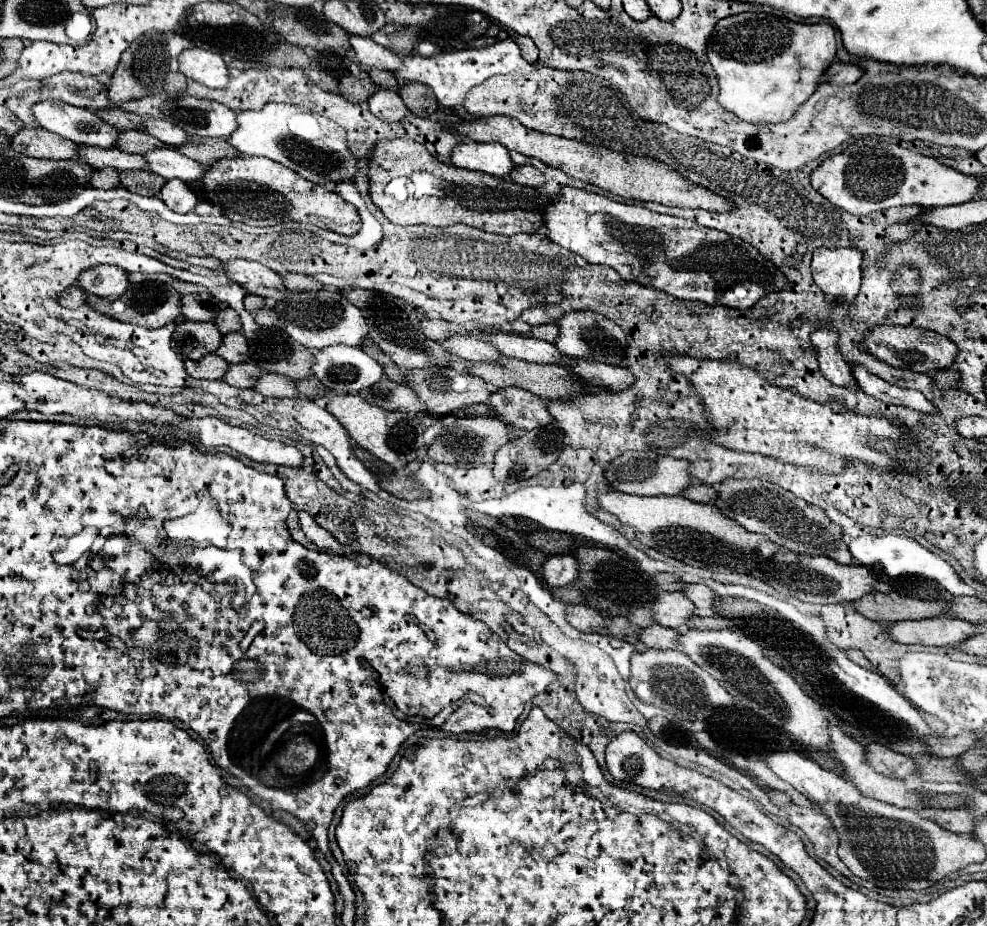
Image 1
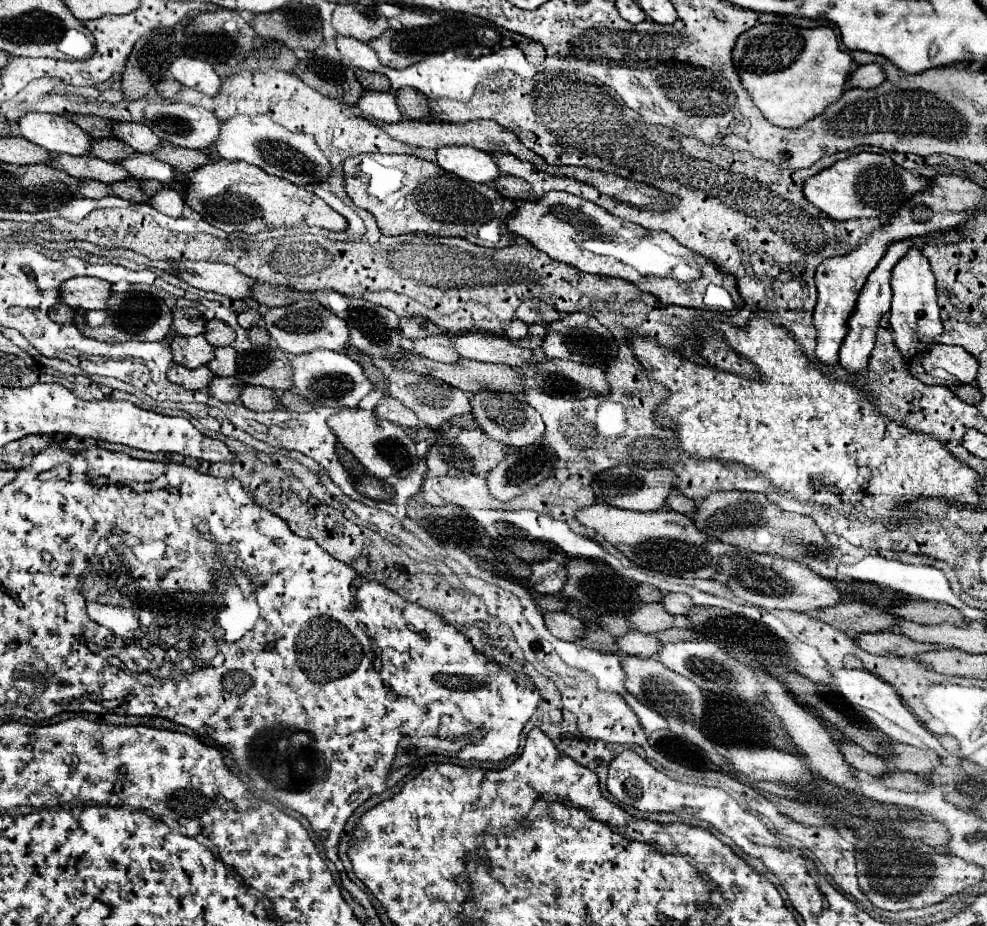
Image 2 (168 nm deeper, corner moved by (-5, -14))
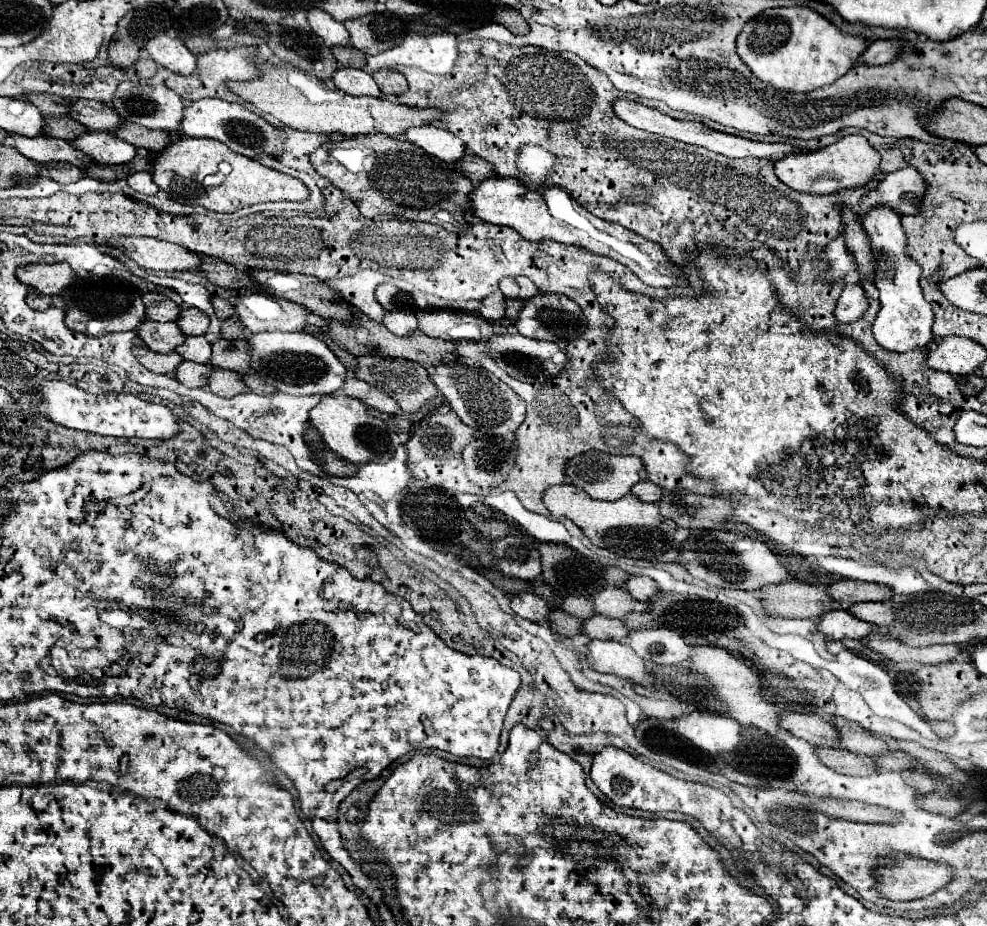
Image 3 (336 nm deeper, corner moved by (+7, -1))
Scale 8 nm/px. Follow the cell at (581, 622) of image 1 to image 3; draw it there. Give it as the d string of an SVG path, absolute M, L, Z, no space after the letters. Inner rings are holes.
M522 593L522 595L514 595L512 601L512 611L528 621L534 621L534 623L540 623L540 621L548 621L548 615L550 615L550 607L548 603L538 597L538 595L532 595L532 593Z

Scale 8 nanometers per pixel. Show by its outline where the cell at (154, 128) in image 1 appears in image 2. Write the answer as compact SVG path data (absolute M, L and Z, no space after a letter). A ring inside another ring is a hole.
M116 122L114 124L114 138L122 140L124 144L132 146L136 152L152 154L156 148L160 148L160 140L152 130L148 130L144 124L136 122Z

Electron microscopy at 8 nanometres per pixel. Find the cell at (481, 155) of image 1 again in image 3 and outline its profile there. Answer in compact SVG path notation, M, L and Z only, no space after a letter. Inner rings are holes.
M426 125L426 127L414 127L408 129L404 135L410 143L422 147L430 155L446 161L446 163L456 163L466 155L464 143L450 131L440 129L436 125Z

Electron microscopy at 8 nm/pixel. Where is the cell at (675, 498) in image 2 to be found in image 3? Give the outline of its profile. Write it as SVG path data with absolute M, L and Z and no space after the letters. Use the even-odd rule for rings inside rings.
M640 481L640 483L636 483L634 487L632 487L632 493L638 497L638 499L642 499L642 501L648 501L648 503L656 503L656 501L660 501L660 497L664 495L664 489L662 487L658 487L658 485L654 485L652 481Z

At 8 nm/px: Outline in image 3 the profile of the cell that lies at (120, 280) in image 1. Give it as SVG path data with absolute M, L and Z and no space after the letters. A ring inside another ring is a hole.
M38 263L20 267L18 279L44 295L62 295L66 287L76 279L76 273L68 263L52 263L52 265Z

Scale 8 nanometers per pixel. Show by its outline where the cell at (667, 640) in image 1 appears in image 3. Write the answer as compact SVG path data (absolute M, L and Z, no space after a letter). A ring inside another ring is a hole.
M594 615L584 621L584 633L590 639L612 639L612 641L622 641L630 635L630 629L620 619L604 617L604 615Z

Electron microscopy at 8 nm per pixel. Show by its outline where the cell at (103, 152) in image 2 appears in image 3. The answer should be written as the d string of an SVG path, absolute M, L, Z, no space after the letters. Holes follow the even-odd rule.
M46 117L44 133L72 141L72 137L80 137L88 133L88 129L82 123L76 123L72 117Z

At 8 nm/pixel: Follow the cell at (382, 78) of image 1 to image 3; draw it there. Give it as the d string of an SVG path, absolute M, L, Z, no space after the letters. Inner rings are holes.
M334 47L332 53L338 57L338 63L344 65L344 67L358 67L358 69L364 69L366 65L366 55L354 47Z

